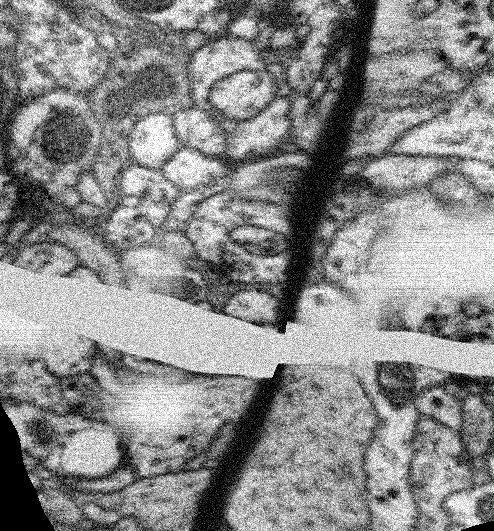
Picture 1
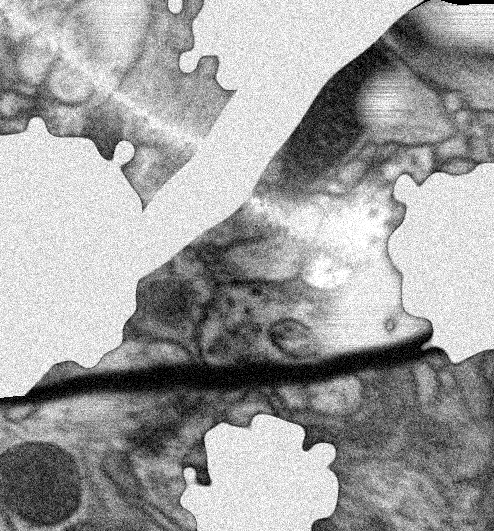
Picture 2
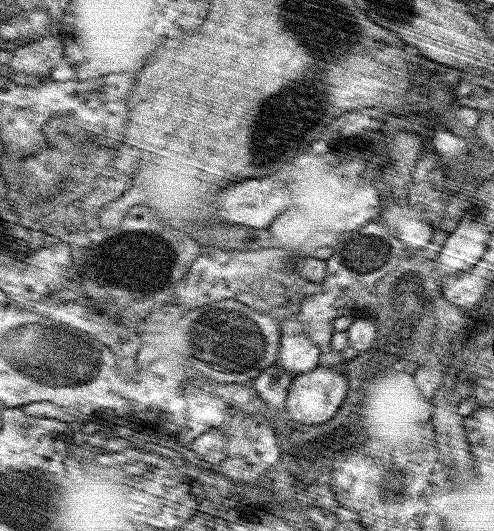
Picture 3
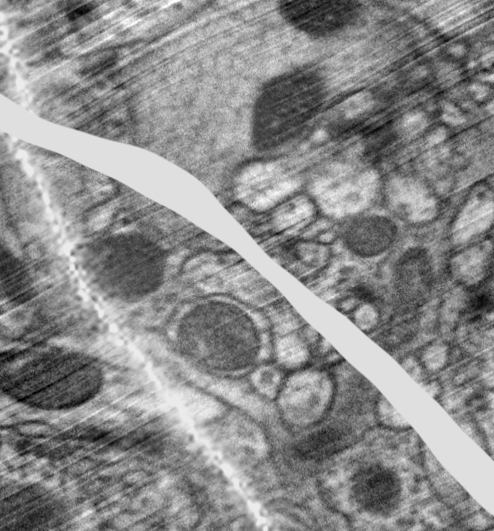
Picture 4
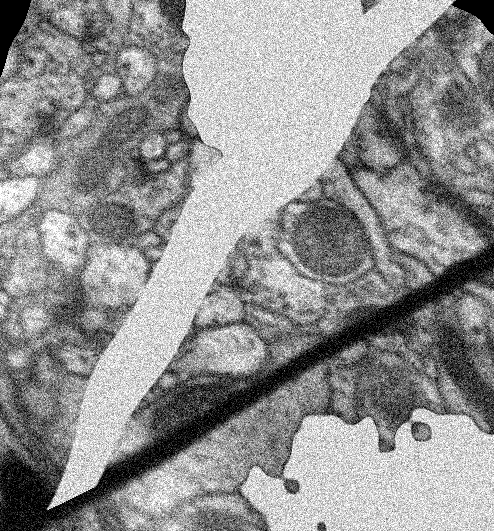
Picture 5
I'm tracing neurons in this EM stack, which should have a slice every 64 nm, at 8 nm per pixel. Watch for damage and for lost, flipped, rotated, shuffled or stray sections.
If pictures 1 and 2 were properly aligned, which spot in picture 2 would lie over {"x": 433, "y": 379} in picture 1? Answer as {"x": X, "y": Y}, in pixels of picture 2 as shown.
{"x": 63, "y": 108}

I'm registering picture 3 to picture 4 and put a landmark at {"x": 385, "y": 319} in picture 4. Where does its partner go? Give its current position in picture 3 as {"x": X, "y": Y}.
{"x": 380, "y": 339}

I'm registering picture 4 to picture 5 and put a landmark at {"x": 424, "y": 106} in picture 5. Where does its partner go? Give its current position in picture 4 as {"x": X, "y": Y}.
{"x": 184, "y": 508}

